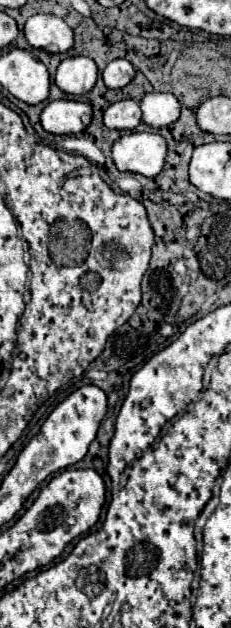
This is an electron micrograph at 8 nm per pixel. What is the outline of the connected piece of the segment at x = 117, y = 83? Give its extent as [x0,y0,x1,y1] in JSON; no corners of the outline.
[101,60,135,88]

